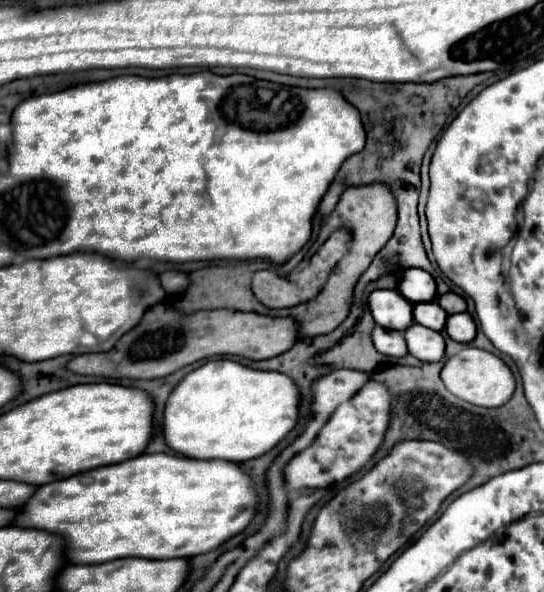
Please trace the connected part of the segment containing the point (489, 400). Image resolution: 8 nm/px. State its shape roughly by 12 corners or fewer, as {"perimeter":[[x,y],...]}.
{"perimeter":[[465,347],[441,379],[453,395],[501,407],[515,377],[497,355]]}

